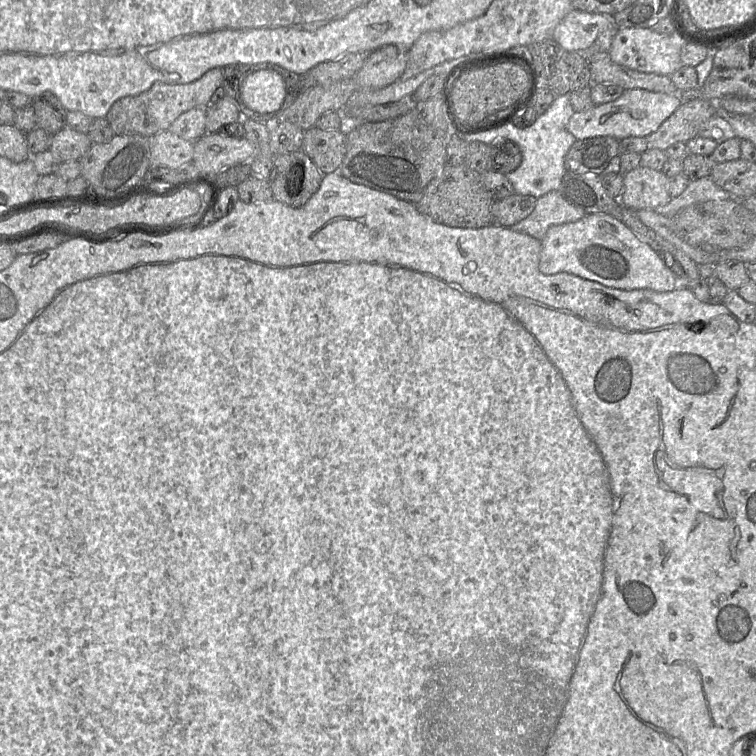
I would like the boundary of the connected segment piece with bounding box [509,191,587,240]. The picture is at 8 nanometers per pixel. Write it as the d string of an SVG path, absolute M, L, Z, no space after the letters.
M551 191L537 199L533 212L527 218L519 221L509 228L516 232L521 232L542 240L550 227L576 222L586 215L587 214L582 208L569 203L559 191Z

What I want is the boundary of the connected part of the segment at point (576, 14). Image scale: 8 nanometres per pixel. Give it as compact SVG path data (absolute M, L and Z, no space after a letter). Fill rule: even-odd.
M573 9L554 29L552 38L563 51L587 54L602 32L615 27L612 16Z

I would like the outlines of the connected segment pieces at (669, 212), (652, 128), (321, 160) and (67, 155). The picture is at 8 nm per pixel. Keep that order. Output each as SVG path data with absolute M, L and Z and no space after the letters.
M704 177L690 181L682 194L672 198L665 206L654 210L663 216L672 217L682 209L695 203L733 198L726 190L716 185L711 177Z
M644 89L624 90L622 95L614 101L600 105L594 105L588 110L574 112L567 124L567 130L577 140L603 136L613 137L619 141L628 137L647 138L650 134L654 133L661 126L661 124L681 106L684 100L687 99L694 98L686 98L686 95L680 92L678 92L678 94L665 94Z
M313 127L305 131L302 150L322 174L339 172L346 154L346 138L340 130Z
M65 126L51 137L50 151L58 162L79 160L92 146L87 133Z

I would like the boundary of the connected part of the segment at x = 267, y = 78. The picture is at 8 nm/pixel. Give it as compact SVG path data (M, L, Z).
M259 70L243 80L237 93L237 106L243 103L249 110L261 114L284 111L287 84L270 70Z

